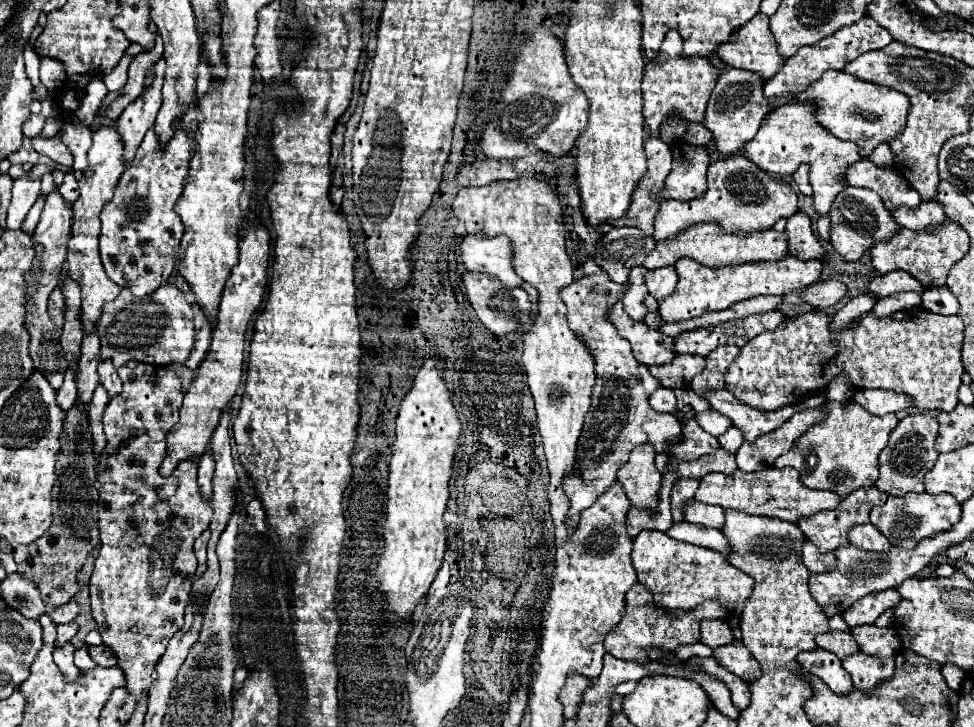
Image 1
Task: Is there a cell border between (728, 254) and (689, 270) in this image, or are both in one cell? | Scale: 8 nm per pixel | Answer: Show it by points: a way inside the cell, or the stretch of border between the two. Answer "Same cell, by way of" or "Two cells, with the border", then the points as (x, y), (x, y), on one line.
Two cells, with the border (674, 266), (675, 263), (679, 262), (679, 259), (689, 258), (705, 267), (720, 269), (726, 266), (739, 266), (747, 263), (779, 262), (790, 255)

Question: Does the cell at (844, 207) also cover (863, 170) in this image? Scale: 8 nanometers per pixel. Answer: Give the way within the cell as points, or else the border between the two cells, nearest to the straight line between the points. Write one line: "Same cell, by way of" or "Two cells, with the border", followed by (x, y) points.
Two cells, with the border (848, 187), (871, 189), (878, 193), (879, 197), (882, 197), (883, 203), (886, 203), (887, 209), (890, 209), (892, 212)

